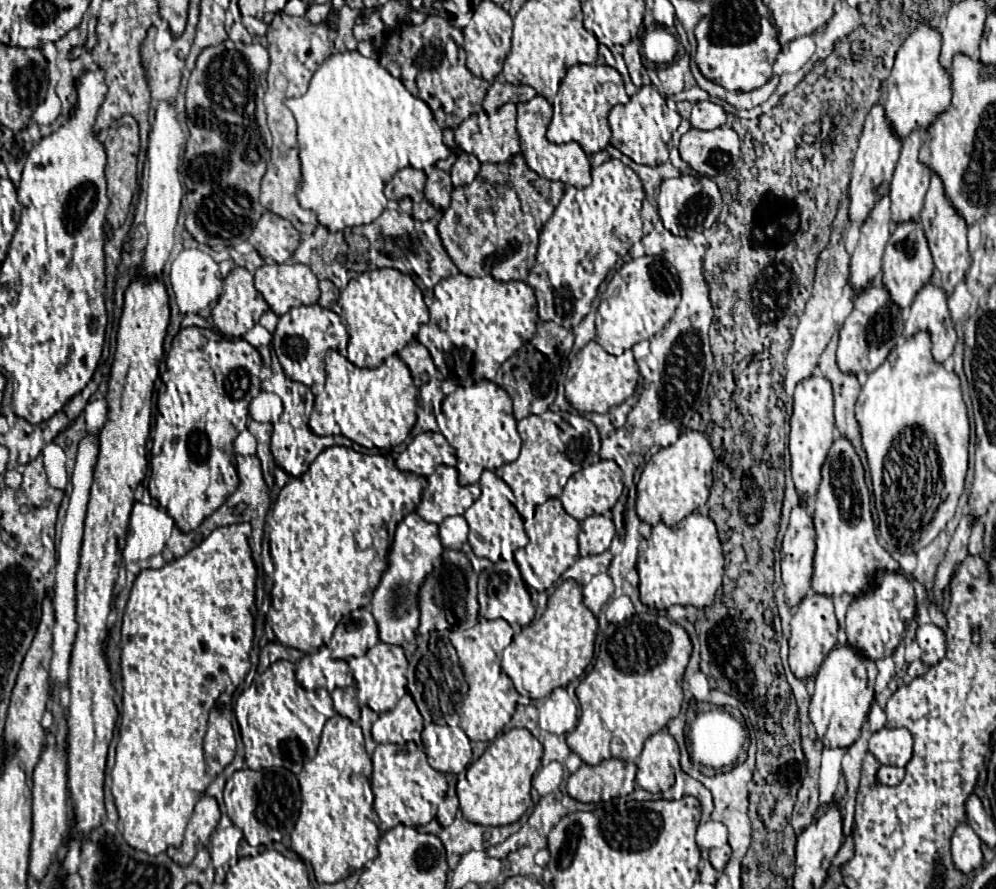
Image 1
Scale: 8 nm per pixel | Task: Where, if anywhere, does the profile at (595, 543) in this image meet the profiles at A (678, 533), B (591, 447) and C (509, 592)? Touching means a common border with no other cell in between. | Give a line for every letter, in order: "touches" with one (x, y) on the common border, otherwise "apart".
A: apart
B: apart
C: apart

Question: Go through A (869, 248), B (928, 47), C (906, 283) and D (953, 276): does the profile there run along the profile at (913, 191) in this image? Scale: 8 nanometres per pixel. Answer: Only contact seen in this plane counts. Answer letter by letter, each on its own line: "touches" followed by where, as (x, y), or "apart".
A: touches (890, 209)
B: touches (912, 131)
C: touches (906, 220)
D: touches (925, 196)

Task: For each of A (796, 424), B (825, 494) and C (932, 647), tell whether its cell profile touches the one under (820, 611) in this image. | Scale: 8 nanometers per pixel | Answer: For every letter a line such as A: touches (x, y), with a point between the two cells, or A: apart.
A: apart
B: touches (821, 592)
C: apart

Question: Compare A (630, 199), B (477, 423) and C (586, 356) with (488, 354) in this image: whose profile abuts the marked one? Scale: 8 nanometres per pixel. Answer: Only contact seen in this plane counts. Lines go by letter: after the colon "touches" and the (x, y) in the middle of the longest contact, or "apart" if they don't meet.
A: touches (535, 298)
B: touches (481, 380)
C: apart

